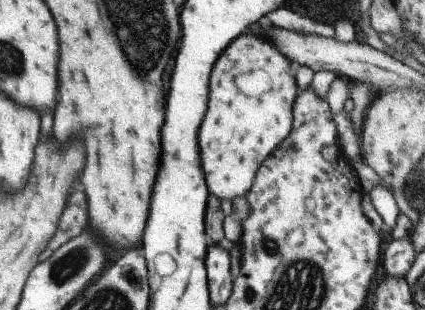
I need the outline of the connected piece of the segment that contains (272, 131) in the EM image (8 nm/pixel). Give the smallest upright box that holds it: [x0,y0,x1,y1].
[196,32,298,200]

